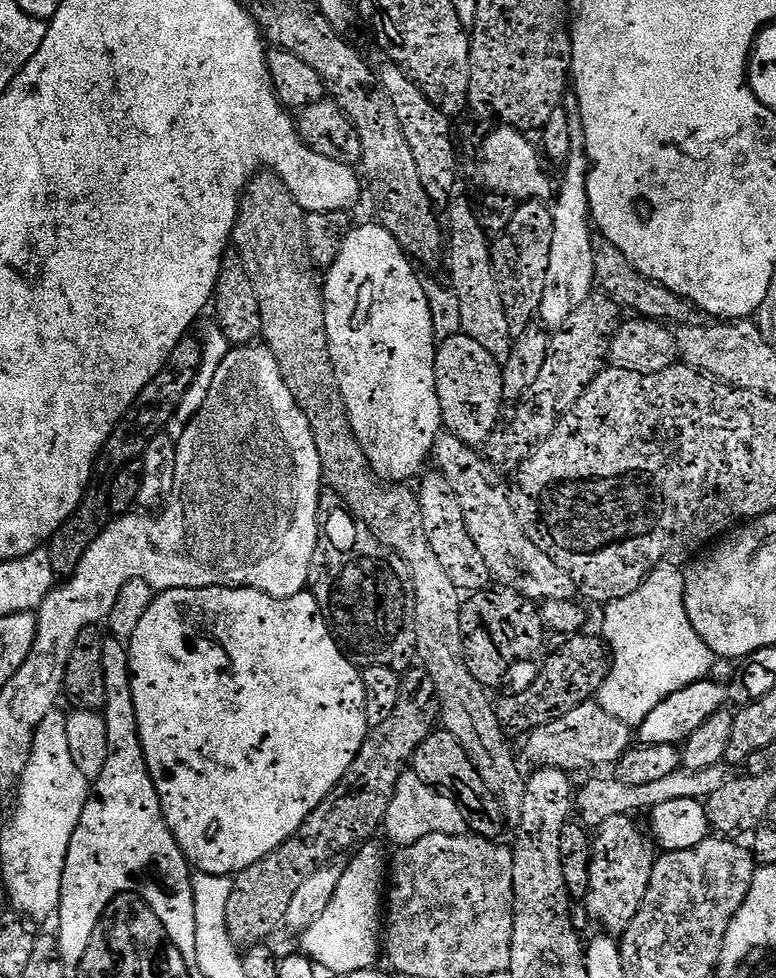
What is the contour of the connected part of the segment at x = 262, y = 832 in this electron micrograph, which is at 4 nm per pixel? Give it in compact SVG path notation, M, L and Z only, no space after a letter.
M253 588L172 589L155 597L127 645L128 657L136 656L136 660L128 660L128 668L136 668L136 697L132 702L136 707L136 720L144 720L143 744L148 744L148 757L144 760L152 760L152 768L148 772L156 772L156 777L152 779L153 783L160 780L156 788L164 788L164 792L168 792L160 803L161 810L168 808L168 817L164 820L172 820L169 829L176 828L172 837L180 836L180 840L184 840L182 848L188 848L184 857L197 873L231 877L266 858L294 836L306 823L307 816L340 788L340 779L343 781L347 777L359 752L361 742L355 738L354 732L348 733L347 737L340 735L340 740L336 740L336 732L344 732L344 728L340 728L340 720L336 720L336 724L320 724L320 728L312 728L312 724L308 724L308 728L284 732L284 740L280 740L276 732L264 732L264 664L260 664L260 660L264 660L264 656L260 656L260 636L268 632L268 620L260 620L260 616L264 616L264 608L276 608L276 600Z

